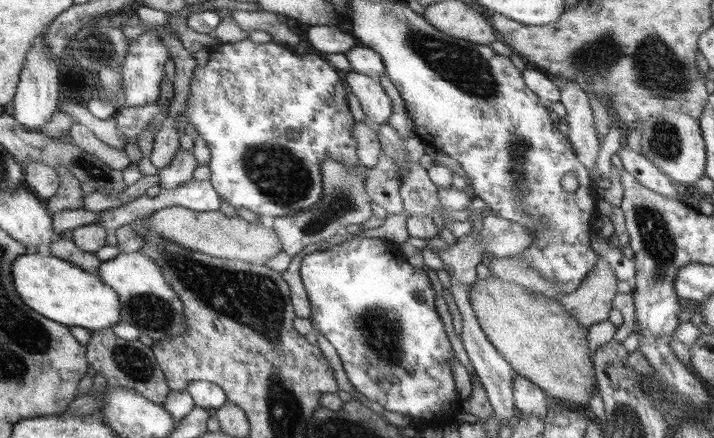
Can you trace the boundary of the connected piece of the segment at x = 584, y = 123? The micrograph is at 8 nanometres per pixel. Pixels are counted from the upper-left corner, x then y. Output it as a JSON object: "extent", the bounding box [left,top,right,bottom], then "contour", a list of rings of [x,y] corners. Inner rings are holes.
{"extent":[560,84,601,171],"contour":[[[562,84],[560,102],[568,112],[564,121],[569,126],[568,138],[577,157],[595,171],[601,145],[594,127],[593,111],[587,91],[581,84]]]}

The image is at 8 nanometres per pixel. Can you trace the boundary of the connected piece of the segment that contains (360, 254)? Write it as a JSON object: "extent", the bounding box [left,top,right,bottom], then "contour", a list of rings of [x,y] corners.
{"extent":[300,237,458,421],"contour":[[[355,237],[352,238],[352,240],[344,241],[324,251],[308,253],[301,260],[300,275],[311,305],[310,321],[312,321],[312,327],[322,332],[334,346],[342,360],[348,380],[353,384],[355,390],[364,394],[368,400],[378,402],[378,404],[384,406],[386,410],[390,410],[390,412],[400,412],[400,414],[409,414],[415,421],[417,418],[420,418],[420,416],[428,414],[428,412],[436,414],[436,412],[448,410],[448,408],[444,408],[444,404],[446,404],[446,406],[452,406],[452,402],[458,400],[458,390],[456,390],[456,386],[454,386],[454,374],[452,374],[452,368],[450,368],[450,364],[448,364],[448,359],[454,356],[454,352],[450,350],[450,342],[448,342],[448,338],[446,338],[442,320],[440,320],[440,316],[438,316],[438,312],[436,312],[434,290],[432,290],[432,286],[430,286],[428,274],[417,268],[412,268],[404,258],[400,260],[400,256],[398,256],[398,254],[400,254],[400,252],[398,252],[398,244],[392,246],[390,242],[386,242],[386,250],[382,250],[382,244],[384,244],[384,242],[379,238]]]}

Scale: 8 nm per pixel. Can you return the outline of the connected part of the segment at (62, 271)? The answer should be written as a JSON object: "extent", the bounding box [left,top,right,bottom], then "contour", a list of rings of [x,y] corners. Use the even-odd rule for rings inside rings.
{"extent":[11,253,120,331],"contour":[[[28,253],[24,256],[18,256],[12,264],[11,269],[12,281],[16,287],[16,293],[20,295],[20,299],[34,309],[36,312],[42,313],[50,320],[71,326],[82,326],[89,331],[99,331],[102,328],[111,328],[114,324],[120,322],[120,296],[116,293],[116,289],[112,289],[110,285],[104,283],[100,279],[98,273],[86,271],[86,269],[78,267],[78,265],[57,257],[52,254],[41,255],[40,253]]]}

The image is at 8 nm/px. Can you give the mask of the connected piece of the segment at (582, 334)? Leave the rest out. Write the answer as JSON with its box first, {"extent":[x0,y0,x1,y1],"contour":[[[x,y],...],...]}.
{"extent":[469,275,594,408],"contour":[[[496,275],[477,279],[469,297],[484,334],[518,375],[528,377],[549,398],[574,408],[588,404],[594,390],[594,368],[586,340],[588,328],[563,304]]]}

